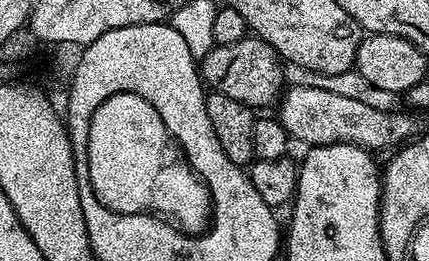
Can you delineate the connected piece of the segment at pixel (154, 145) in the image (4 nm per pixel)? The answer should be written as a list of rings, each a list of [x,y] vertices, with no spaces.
[[[130,92],[112,95],[95,110],[88,130],[89,184],[99,202],[117,213],[143,213],[165,217],[186,235],[202,235],[212,223],[213,199],[208,184],[185,157],[185,152],[167,130],[160,109]]]

